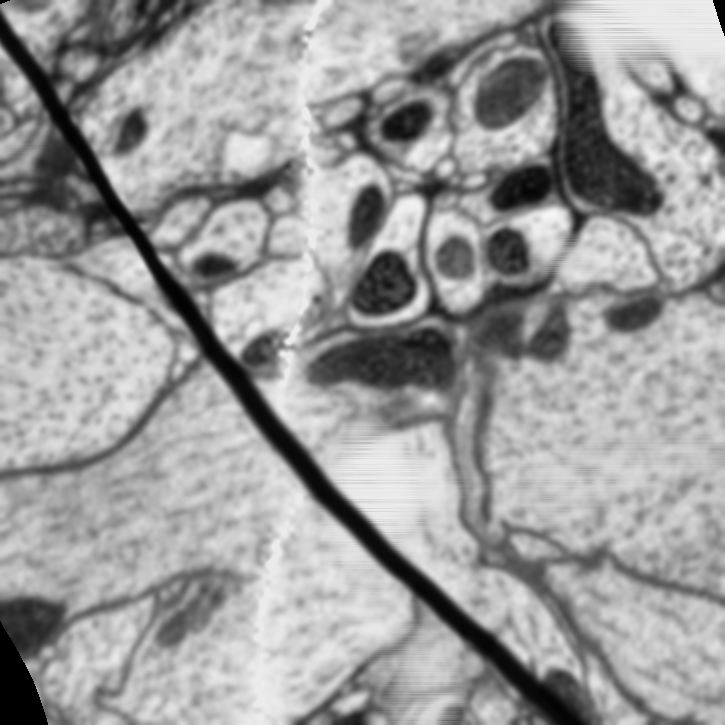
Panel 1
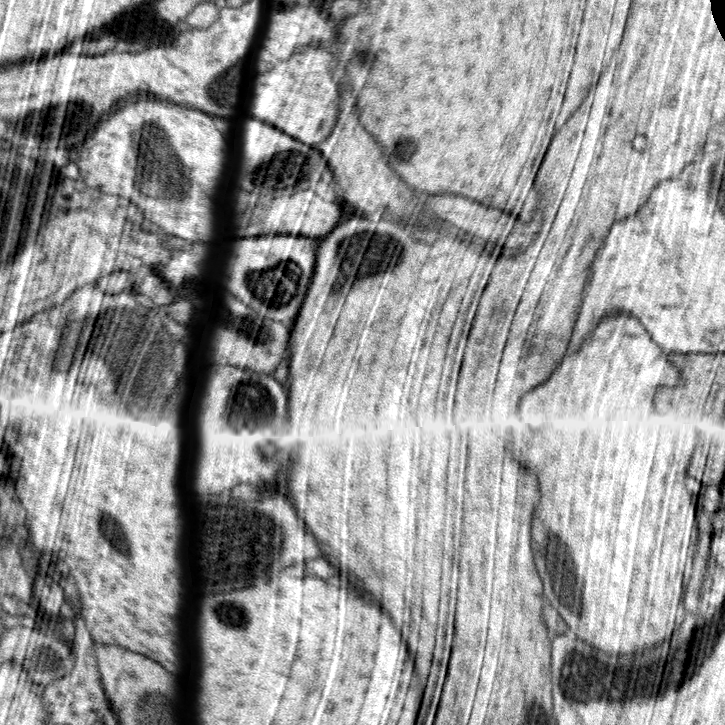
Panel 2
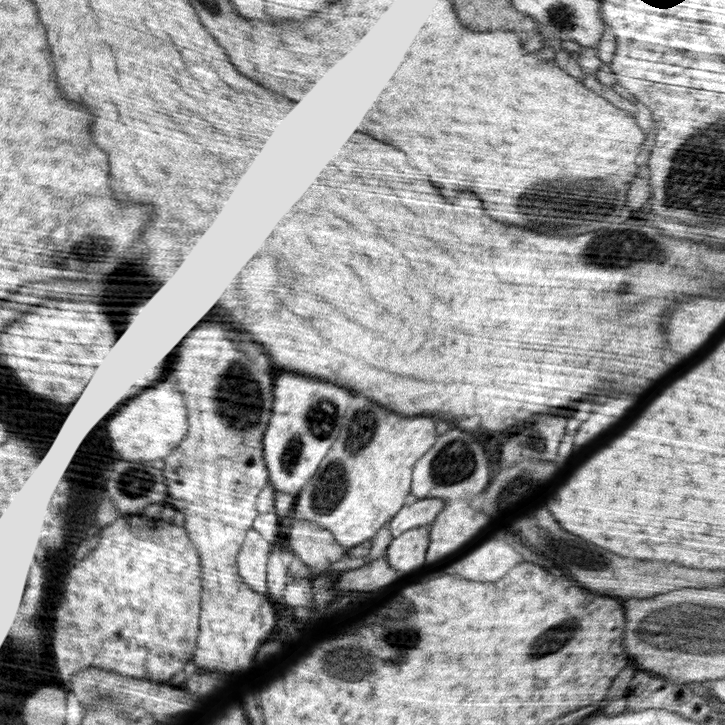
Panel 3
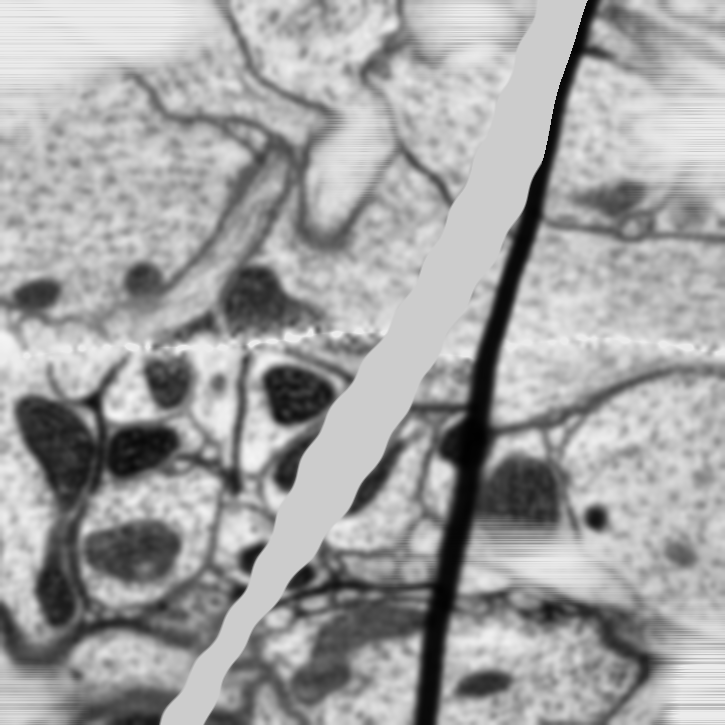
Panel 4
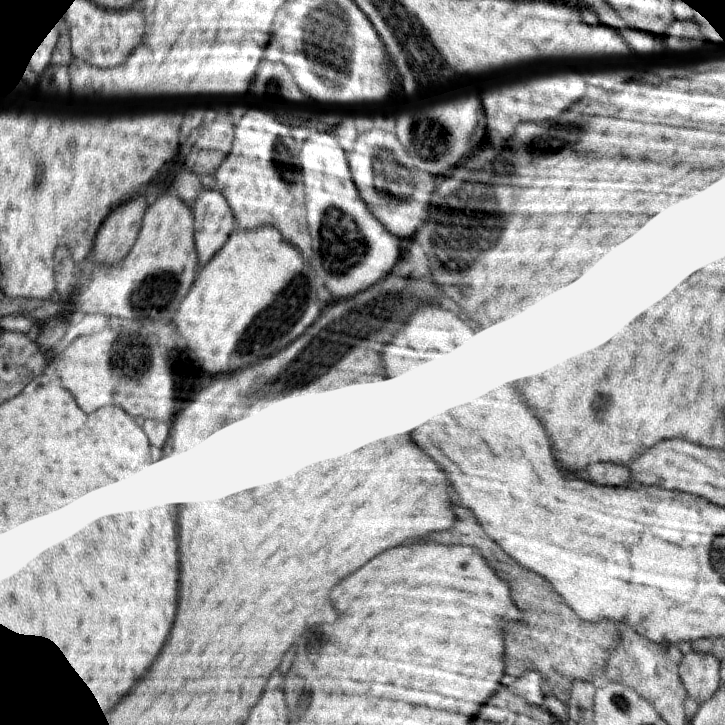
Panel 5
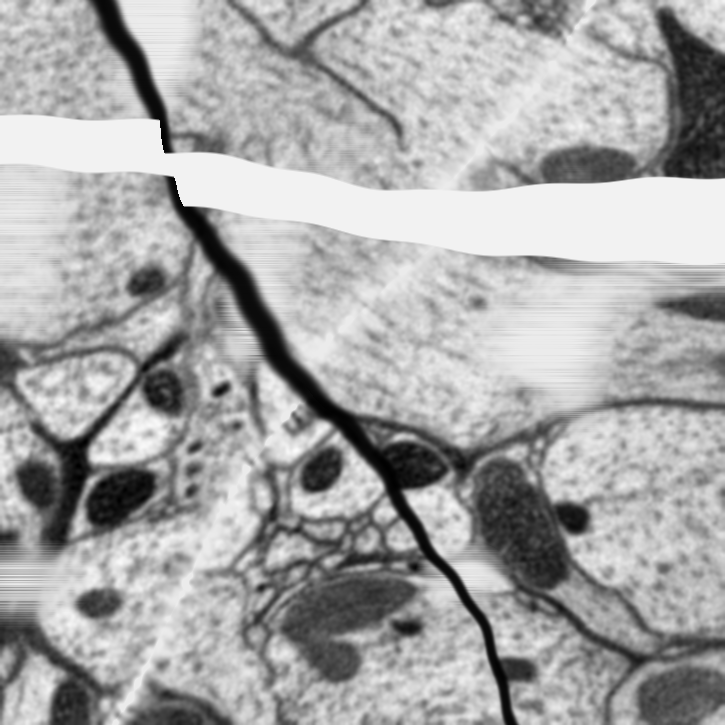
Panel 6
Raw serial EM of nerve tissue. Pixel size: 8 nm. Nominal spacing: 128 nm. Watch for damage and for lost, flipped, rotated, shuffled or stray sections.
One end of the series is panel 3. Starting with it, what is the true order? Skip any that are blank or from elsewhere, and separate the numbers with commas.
3, 6, 2, 4, 1, 5

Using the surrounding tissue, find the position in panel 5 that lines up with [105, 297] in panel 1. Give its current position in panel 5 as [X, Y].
[75, 410]

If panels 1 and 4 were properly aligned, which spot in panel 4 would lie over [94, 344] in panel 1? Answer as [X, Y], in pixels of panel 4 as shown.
[634, 488]

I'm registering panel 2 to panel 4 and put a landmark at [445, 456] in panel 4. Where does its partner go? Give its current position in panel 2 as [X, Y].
[238, 377]

